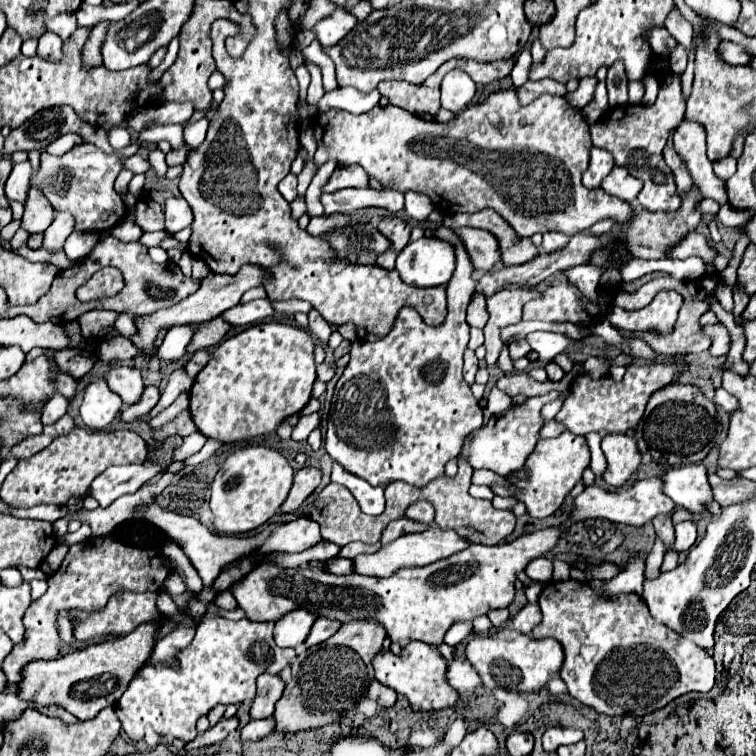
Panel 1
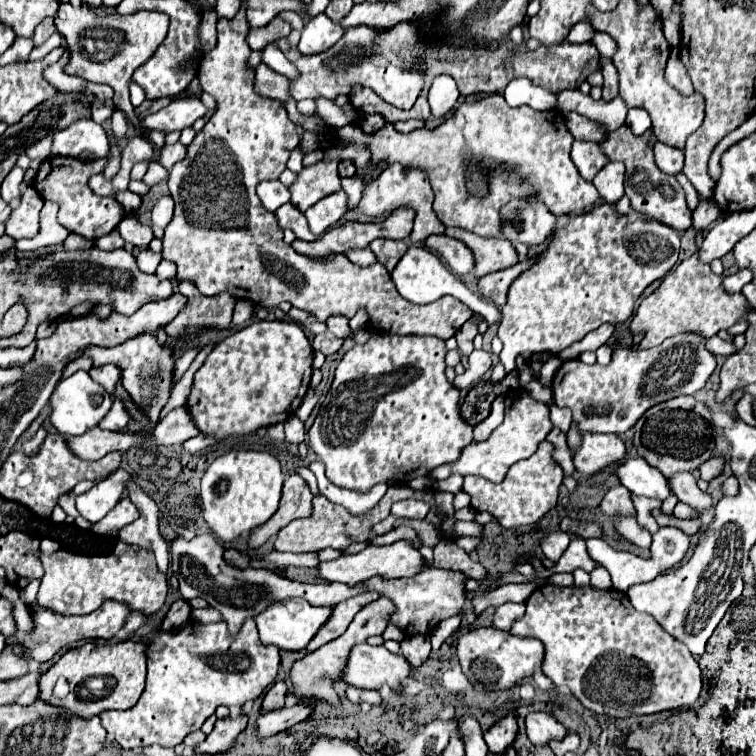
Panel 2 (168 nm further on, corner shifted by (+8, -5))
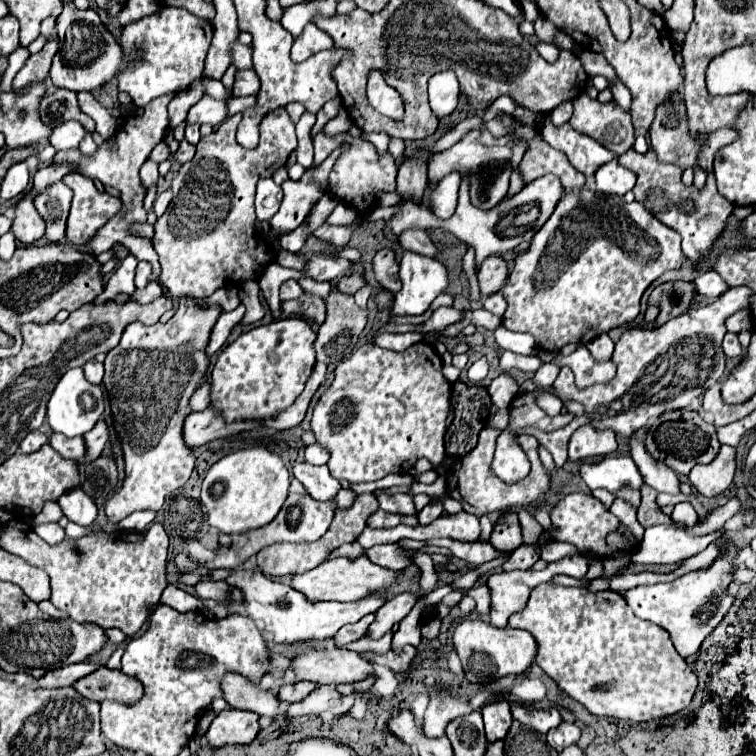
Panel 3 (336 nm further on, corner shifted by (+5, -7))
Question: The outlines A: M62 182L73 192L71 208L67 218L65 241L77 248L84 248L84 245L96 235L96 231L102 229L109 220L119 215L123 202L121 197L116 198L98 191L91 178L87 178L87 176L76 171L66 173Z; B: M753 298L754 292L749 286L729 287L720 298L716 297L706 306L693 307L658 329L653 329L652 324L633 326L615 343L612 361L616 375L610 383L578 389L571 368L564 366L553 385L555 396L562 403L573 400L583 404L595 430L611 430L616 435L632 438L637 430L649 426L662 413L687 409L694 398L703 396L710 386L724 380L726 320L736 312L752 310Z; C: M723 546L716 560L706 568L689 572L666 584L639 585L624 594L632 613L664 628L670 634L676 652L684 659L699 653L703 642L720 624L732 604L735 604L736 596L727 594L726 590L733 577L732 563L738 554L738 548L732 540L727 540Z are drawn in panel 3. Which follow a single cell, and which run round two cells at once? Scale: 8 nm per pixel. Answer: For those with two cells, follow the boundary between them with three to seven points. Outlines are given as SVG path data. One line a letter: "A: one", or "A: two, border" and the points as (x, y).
A: one
B: one
C: one

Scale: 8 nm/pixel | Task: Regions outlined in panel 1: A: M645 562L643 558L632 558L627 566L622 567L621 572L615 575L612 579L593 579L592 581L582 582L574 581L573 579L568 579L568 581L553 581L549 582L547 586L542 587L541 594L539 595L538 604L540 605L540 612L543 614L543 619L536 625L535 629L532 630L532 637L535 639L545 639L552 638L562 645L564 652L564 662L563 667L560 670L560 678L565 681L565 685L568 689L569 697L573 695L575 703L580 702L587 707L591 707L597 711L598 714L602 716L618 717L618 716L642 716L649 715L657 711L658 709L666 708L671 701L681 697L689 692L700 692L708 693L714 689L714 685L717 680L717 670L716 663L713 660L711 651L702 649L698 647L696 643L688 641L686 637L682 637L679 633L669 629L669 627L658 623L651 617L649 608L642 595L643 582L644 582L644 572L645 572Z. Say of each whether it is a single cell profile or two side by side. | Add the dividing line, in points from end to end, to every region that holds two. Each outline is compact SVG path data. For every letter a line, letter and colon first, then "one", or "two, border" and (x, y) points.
A: two, border (589, 583), (597, 593), (605, 597), (615, 597), (619, 593), (630, 592), (639, 595)

